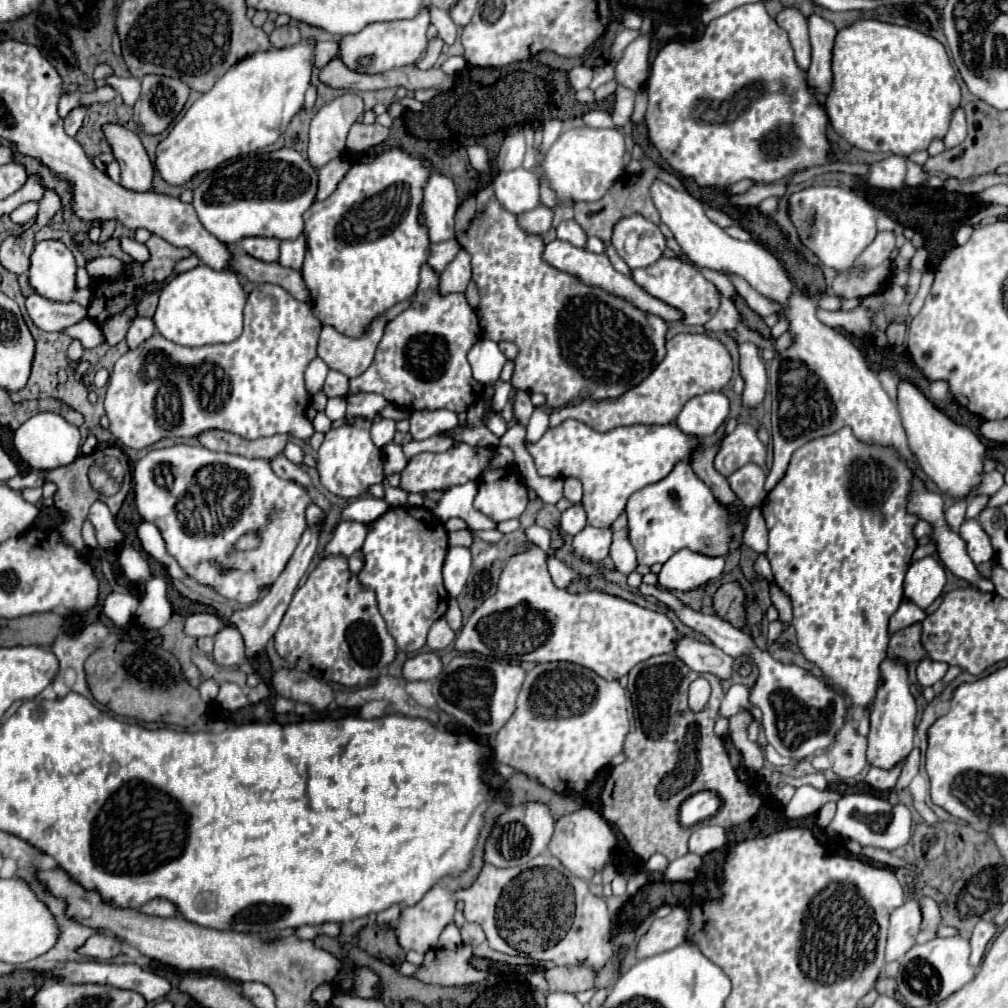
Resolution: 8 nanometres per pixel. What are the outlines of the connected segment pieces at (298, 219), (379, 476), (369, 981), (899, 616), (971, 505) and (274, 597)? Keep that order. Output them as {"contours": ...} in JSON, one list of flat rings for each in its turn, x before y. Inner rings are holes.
{"contours":[[[296,149,246,155,216,169,194,189,194,209,200,223,222,243,244,237,276,237,280,241,302,235,302,213,316,201,318,171]],[[354,393,346,397,346,423,338,429,330,429,318,449,316,469,322,485,338,497,356,499,368,495,368,489,384,481,384,457,382,451,370,439,370,427,374,417,386,407,386,399,376,393]],[[362,967,358,971,358,977,356,977,356,987,352,993,360,995,360,997,376,997,376,983,378,983,378,975,374,975,370,969]],[[904,599,900,603,900,607,896,609,896,613,890,617,890,625,888,625,890,635,904,629,904,627,910,627,912,623,922,623,924,619,926,619,926,611,916,607,916,603]],[[978,495,976,499,968,499,968,509,966,509,966,519,976,519,976,515,982,511,982,507,988,503,986,495]],[[308,527,306,533,302,535,302,539,300,539,300,543,298,543,298,547,296,547,296,551,294,551,294,555,290,557,290,561,288,561,284,573,276,579,276,583,270,587,270,591,268,591,260,601,256,601,256,603,252,603,252,605,248,605,248,607,244,607,244,609,232,611,230,623,232,623,232,625,242,633,242,637,244,637,246,661,250,661,250,659,254,659,258,653,262,653,264,647,266,647,266,643,274,637,274,633,276,633,276,629,278,629,278,625,280,625,280,621,282,621,282,615,286,613,288,603,290,603,290,599,292,599,292,595,294,595,294,591,296,591,296,587,298,587,302,575,306,575,306,571,308,571,308,567,310,567,310,561,312,561,314,553,316,553,316,545,318,545,318,527,312,527,312,529]]]}

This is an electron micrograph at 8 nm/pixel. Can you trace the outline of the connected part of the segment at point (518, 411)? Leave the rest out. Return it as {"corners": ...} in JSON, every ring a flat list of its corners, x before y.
{"corners":[[516,389,514,391,514,417,518,419,518,423,526,425,530,415,532,415,532,411,534,411,534,405,530,403,530,395,526,391]]}

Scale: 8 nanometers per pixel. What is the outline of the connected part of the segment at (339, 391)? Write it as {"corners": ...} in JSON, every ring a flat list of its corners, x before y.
{"corners":[[328,371,326,383,324,383,324,391,328,397,346,397,348,395,348,377,342,375,340,371]]}

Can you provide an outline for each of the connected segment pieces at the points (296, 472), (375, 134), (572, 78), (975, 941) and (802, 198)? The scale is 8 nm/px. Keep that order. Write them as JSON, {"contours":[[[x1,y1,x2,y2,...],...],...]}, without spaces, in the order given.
{"contours":[[[278,455,278,457,272,459,272,469,274,469,274,473,276,473,278,477,282,477,282,479,292,479,292,481,300,483,300,485,306,487,306,489,312,487,312,481,310,481,308,473,306,473,300,465,290,463,284,455]],[[354,123,346,139,346,149,352,153,364,153,376,145,382,145,388,139,388,133,390,133,388,127,380,123,372,123,372,125]],[[578,65,574,67,570,73,568,73,568,81,570,85,580,91,580,89,586,89,592,81,592,69,590,67,584,67,584,65]],[[980,921,980,923,974,927,974,933,972,933,972,937,970,937,970,949,972,949,970,963,972,963,972,965,980,965,980,963,982,963,986,945,988,945,988,941,992,939,994,933,996,933,996,925,990,923,990,921]],[[818,185,796,191,788,197,788,215,798,231,800,243,808,247,826,267,832,267,838,273,848,271,854,259,878,235,874,207,852,189]]]}

